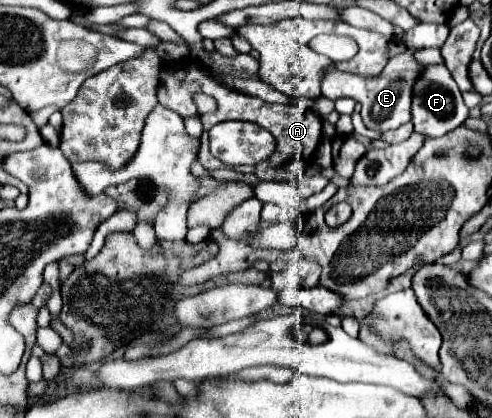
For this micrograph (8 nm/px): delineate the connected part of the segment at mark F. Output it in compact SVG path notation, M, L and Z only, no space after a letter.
M439 63L439 65L425 65L421 75L415 79L413 85L413 97L411 97L411 123L413 129L421 135L429 137L441 137L449 133L451 129L459 127L465 119L469 117L469 109L463 103L461 91L457 83L453 83L449 69Z

